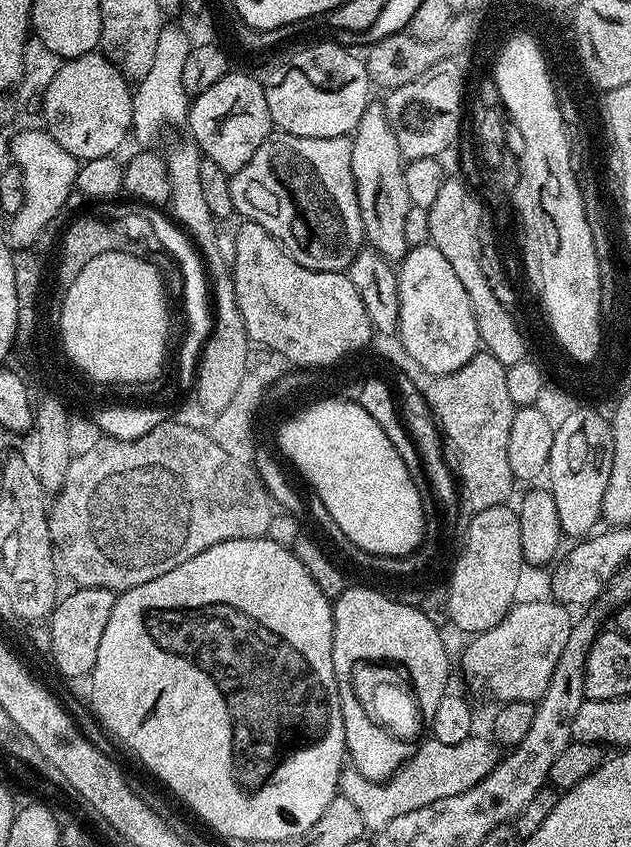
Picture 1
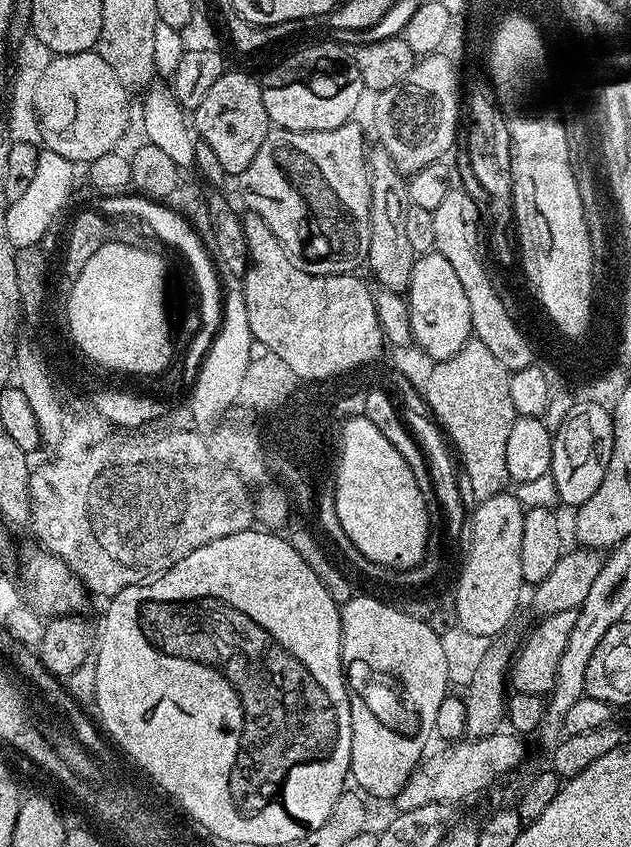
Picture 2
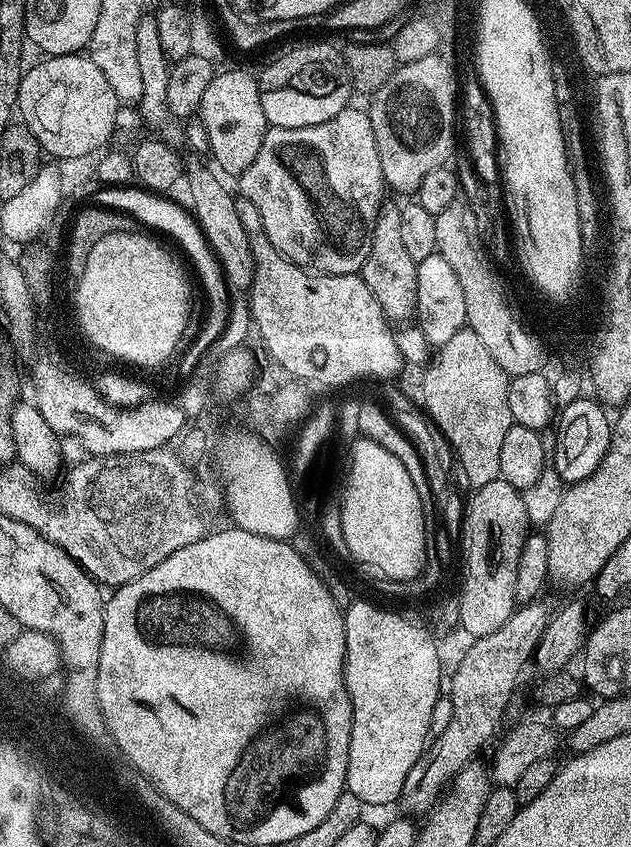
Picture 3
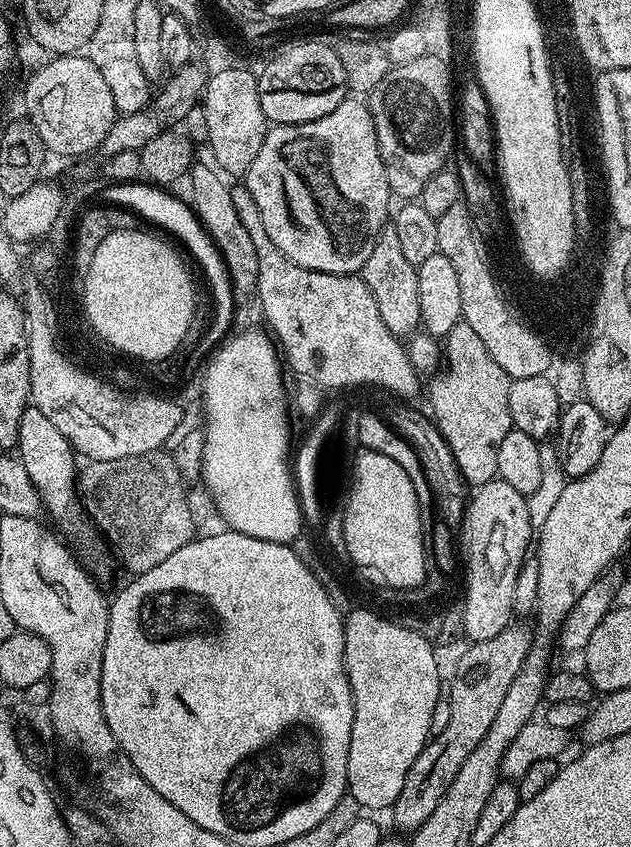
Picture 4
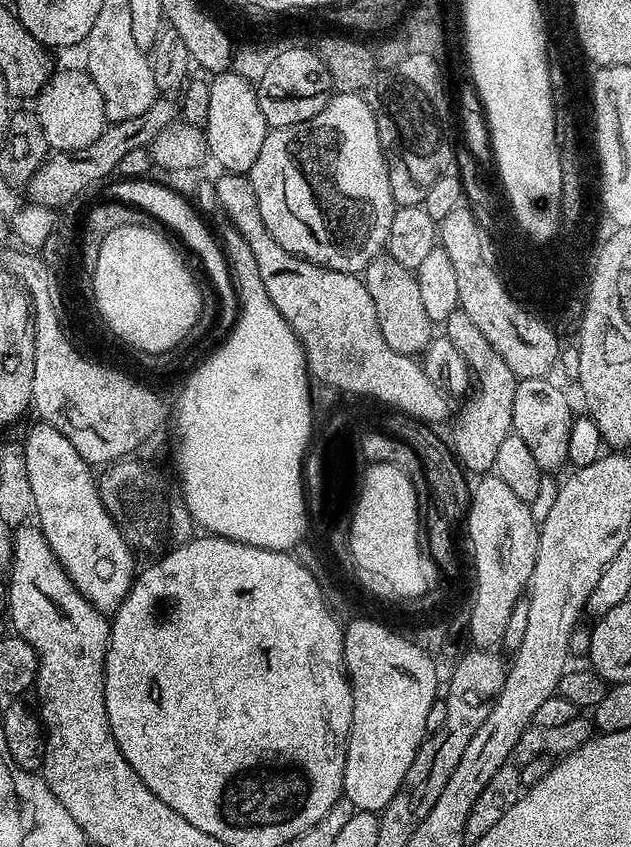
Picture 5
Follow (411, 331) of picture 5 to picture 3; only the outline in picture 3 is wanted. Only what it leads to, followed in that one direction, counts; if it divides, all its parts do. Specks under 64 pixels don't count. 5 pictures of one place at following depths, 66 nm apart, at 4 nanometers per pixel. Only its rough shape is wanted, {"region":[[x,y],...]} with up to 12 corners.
{"region":[[381,204],[362,275],[384,315],[415,313],[400,204]]}

